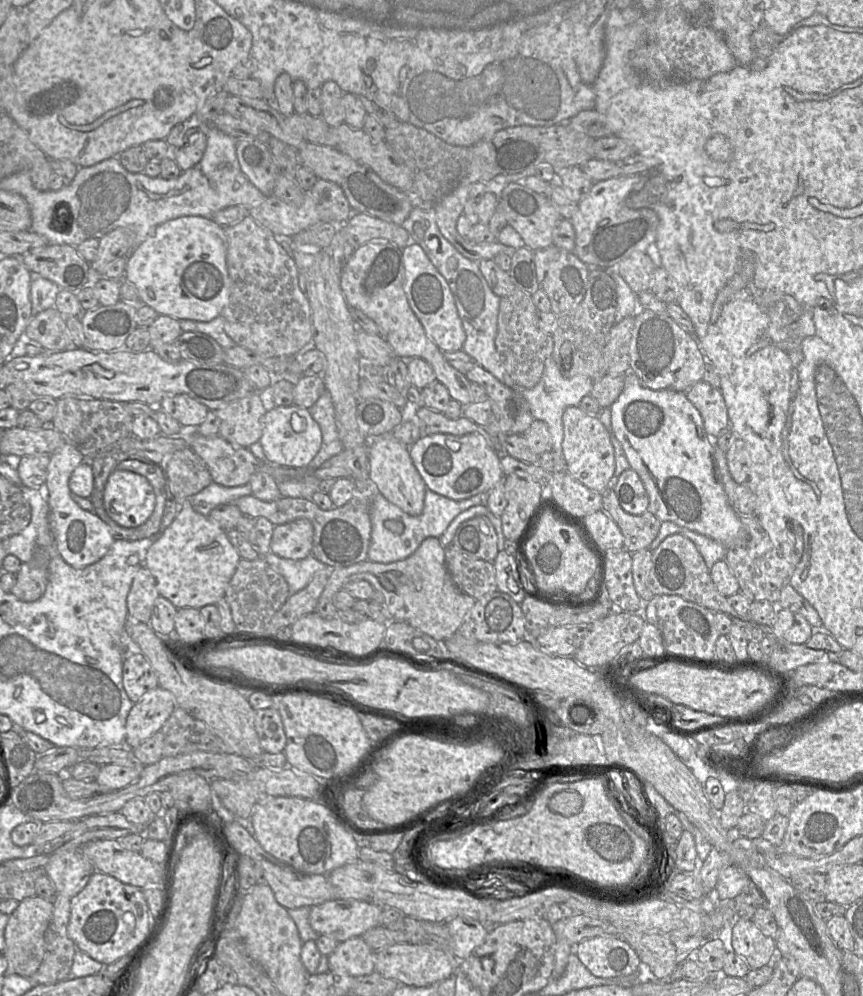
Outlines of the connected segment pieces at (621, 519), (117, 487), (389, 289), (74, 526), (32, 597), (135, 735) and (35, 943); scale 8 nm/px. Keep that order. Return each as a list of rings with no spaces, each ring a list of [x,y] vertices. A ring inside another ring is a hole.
[[[613,488],[602,493],[602,510],[620,528],[624,536],[624,548],[630,553],[648,549],[660,531],[662,521],[650,511],[641,515],[624,511]]]
[[[115,469],[105,485],[103,502],[108,516],[114,522],[123,528],[135,528],[152,515],[156,496],[144,476]]]
[[[371,241],[355,249],[340,275],[340,286],[351,308],[361,310],[372,319],[397,358],[422,358],[432,367],[436,381],[442,383],[451,398],[461,405],[471,403],[470,381],[452,367],[443,352],[427,336],[421,322],[411,309],[404,291],[403,250],[388,241]]]
[[[71,442],[50,455],[45,485],[48,487],[50,527],[56,548],[64,561],[75,569],[83,569],[103,558],[115,539],[109,526],[94,512],[82,509],[71,496],[69,479],[78,465],[86,461],[82,452]]]
[[[36,548],[30,561],[22,563],[15,574],[11,594],[23,602],[39,600],[45,593],[49,577],[50,556],[45,549]]]
[[[158,686],[146,692],[128,714],[126,744],[134,749],[160,731],[176,707],[175,696],[170,691]]]
[[[33,896],[20,901],[9,916],[5,928],[5,943],[8,966],[12,973],[30,978],[39,968],[45,953],[45,932],[53,915],[53,903]]]

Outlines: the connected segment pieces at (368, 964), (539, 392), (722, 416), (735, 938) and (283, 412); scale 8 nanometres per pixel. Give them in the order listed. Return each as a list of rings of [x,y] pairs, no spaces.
[[[353,937],[340,942],[328,955],[329,970],[346,972],[352,976],[371,974],[374,969],[374,951],[362,937]]]
[[[553,360],[552,374],[547,377],[547,381],[544,383],[544,380],[540,379],[540,381],[536,384],[536,388],[531,389],[531,392],[523,389],[521,393],[529,406],[533,418],[546,423],[552,440],[552,450],[561,456],[563,441],[563,412],[565,408],[569,406],[579,405],[581,399],[590,394],[593,383],[593,379],[585,376],[565,378],[560,373],[556,363]]]
[[[701,380],[685,392],[688,400],[698,409],[704,430],[711,438],[729,430],[730,420],[726,402],[720,388]]]
[[[736,918],[732,925],[731,945],[750,970],[771,964],[777,956],[776,942],[766,936],[751,919]]]
[[[296,405],[271,406],[266,411],[259,442],[267,460],[295,469],[305,469],[320,449],[322,433],[307,408]]]

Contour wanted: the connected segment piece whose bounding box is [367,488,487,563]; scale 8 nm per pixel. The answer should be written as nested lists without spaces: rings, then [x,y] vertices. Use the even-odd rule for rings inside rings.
[[[427,488],[422,513],[418,516],[410,516],[389,502],[381,493],[376,493],[370,507],[371,539],[367,560],[377,563],[391,563],[409,557],[424,539],[428,537],[439,538],[461,512],[479,504],[486,505],[486,494],[479,493],[468,499],[453,500]],[[386,520],[400,521],[403,524],[403,531],[399,534],[389,531],[384,525]]]

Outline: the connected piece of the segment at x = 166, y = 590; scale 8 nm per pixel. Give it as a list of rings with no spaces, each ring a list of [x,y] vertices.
[[[189,499],[179,503],[177,516],[163,535],[151,545],[146,555],[145,567],[154,577],[159,595],[169,600],[177,609],[201,609],[206,605],[216,605],[225,597],[228,585],[241,559],[226,532],[208,517],[194,511]]]

